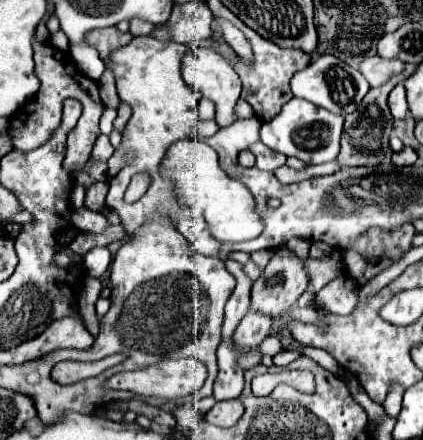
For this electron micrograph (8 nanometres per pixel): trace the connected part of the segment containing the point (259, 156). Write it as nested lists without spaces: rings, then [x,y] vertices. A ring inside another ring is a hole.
[[[262,143],[250,145],[250,151],[256,155],[256,167],[258,169],[274,171],[276,167],[286,163],[286,157],[282,153],[274,153],[272,149],[266,149],[266,145],[262,145]]]

